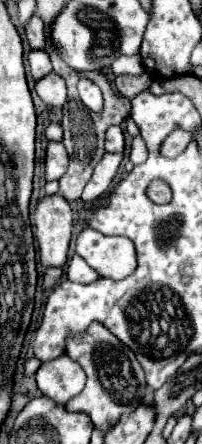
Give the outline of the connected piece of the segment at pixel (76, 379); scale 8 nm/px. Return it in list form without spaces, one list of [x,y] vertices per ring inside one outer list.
[[[67,354],[59,356],[59,360],[51,360],[51,364],[41,364],[35,378],[43,396],[61,406],[75,398],[85,386],[85,372]]]

